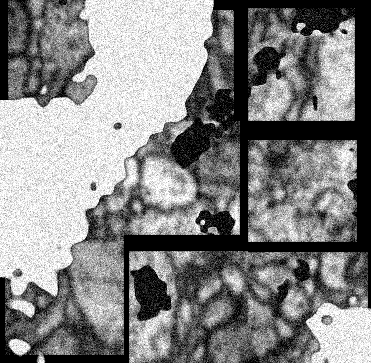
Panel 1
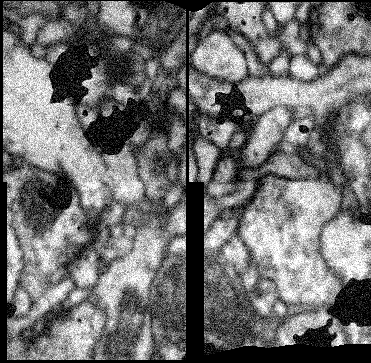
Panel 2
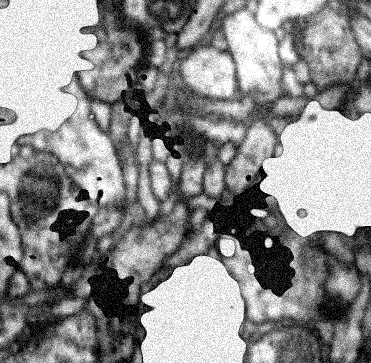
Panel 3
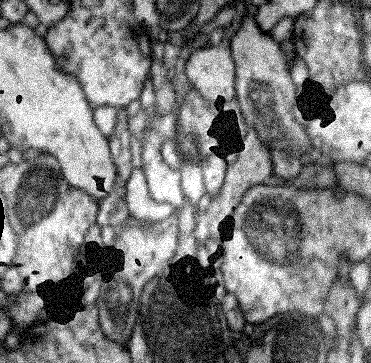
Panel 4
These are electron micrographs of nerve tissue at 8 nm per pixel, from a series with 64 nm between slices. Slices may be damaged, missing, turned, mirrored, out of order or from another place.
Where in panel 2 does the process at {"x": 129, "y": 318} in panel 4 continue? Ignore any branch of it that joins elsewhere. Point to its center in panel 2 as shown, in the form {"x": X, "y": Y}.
{"x": 123, "y": 291}

